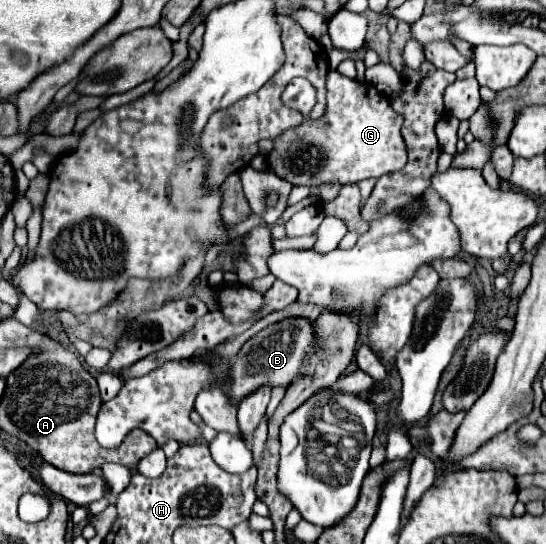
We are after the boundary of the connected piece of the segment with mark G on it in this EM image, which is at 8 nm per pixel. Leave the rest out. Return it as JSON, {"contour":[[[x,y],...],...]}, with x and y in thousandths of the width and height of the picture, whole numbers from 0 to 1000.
{"contour":[[[619,131],[601,134],[597,160],[604,164],[601,204],[582,222],[557,222],[549,233],[520,241],[502,259],[502,278],[491,281],[487,296],[491,307],[516,329],[531,333],[535,340],[568,340],[582,344],[586,336],[652,336],[678,325],[700,325],[707,318],[733,314],[744,303],[744,267],[733,248],[736,211],[722,208],[714,182],[696,175],[681,153],[656,153],[652,145],[637,145]]]}

